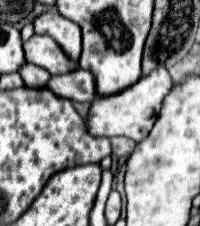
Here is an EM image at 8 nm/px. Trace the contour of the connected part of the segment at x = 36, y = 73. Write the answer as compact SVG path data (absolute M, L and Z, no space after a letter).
M28 62L21 66L18 72L23 78L25 86L31 88L45 87L51 77L45 69Z

